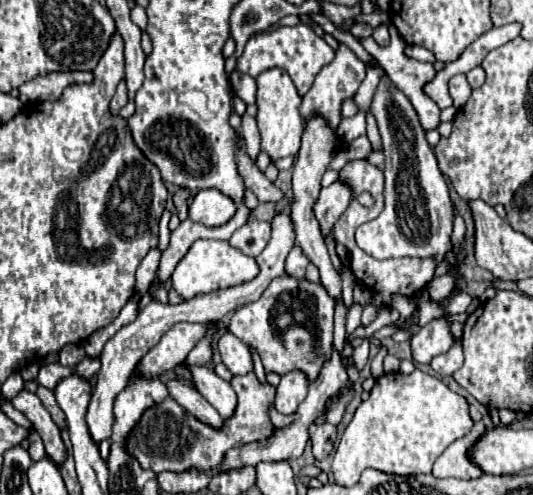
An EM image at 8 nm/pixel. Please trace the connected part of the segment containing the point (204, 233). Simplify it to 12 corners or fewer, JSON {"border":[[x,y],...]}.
{"border":[[244,205],[222,227],[204,227],[186,219],[170,235],[158,279],[166,283],[196,239],[230,239],[246,223]]}

